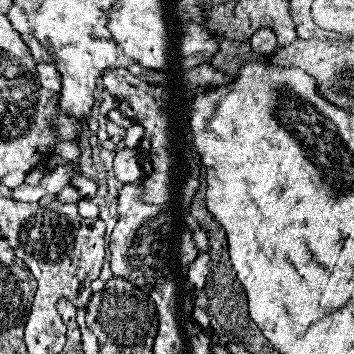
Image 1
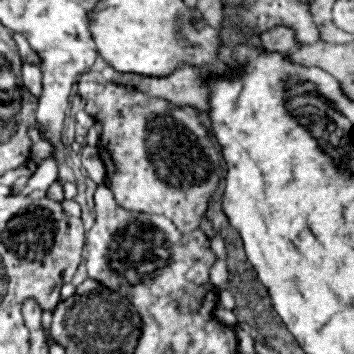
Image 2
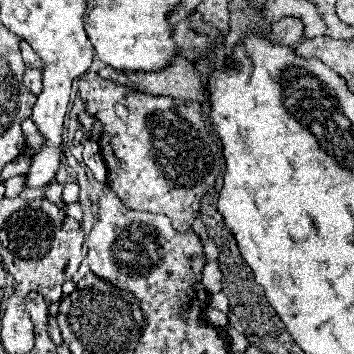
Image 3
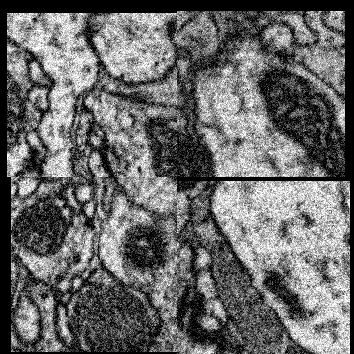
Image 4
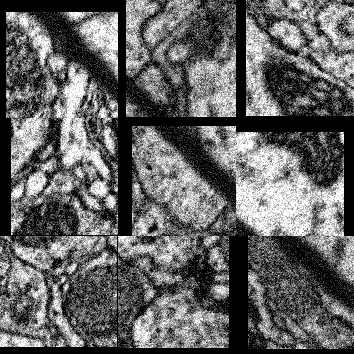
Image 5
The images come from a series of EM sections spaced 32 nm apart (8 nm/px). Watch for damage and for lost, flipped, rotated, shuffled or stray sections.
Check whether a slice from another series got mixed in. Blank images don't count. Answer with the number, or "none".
none

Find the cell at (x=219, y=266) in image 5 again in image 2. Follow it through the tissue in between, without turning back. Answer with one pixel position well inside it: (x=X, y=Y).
(x=219, y=270)

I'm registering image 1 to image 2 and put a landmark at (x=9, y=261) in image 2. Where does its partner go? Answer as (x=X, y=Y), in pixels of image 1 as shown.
(x=30, y=264)

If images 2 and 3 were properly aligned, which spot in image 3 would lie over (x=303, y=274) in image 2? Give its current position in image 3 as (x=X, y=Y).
(x=307, y=276)

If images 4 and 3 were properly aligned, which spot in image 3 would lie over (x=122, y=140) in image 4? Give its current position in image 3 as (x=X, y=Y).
(x=118, y=131)

